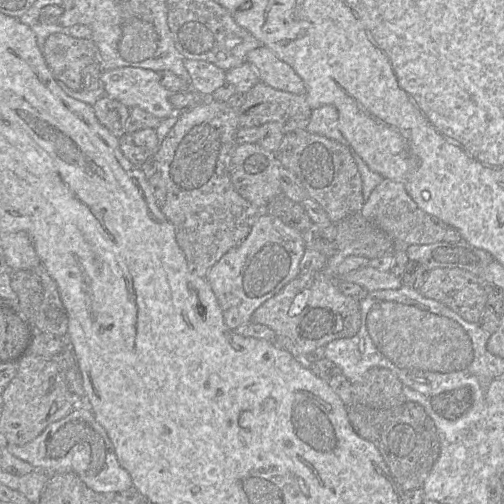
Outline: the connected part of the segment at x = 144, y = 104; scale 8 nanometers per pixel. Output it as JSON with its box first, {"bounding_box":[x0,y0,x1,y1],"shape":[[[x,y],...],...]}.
{"bounding_box":[100,67,175,120],"shape":[[[120,67],[102,71],[100,80],[104,84],[106,95],[128,108],[139,107],[159,120],[169,118],[175,113],[169,101],[171,92],[160,84],[158,73],[153,70],[139,67]]]}

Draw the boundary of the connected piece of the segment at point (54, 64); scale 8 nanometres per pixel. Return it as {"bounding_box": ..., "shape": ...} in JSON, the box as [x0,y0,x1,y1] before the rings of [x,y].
{"bounding_box":[42,32,97,91],"shape":[[[58,32],[48,36],[43,45],[42,54],[58,82],[63,82],[74,91],[83,90],[83,71],[97,58],[97,47],[91,38],[74,38]]]}

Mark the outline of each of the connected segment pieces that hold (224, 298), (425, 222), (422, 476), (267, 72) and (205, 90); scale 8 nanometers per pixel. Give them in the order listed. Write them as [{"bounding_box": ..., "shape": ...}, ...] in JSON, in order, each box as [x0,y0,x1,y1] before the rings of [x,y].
[{"bounding_box":[206,213,305,330],"shape":[[[261,213],[245,240],[224,254],[206,275],[228,328],[233,330],[252,323],[253,312],[298,276],[305,249],[298,230],[273,215]]]},{"bounding_box":[359,178,448,251],"shape":[[[384,178],[373,189],[359,214],[392,239],[395,251],[406,251],[410,245],[426,245],[444,241],[448,228],[448,225],[439,218],[419,208],[402,183],[387,178]]]},{"bounding_box":[346,401,441,491],"shape":[[[411,401],[390,409],[373,409],[361,404],[350,404],[346,408],[354,431],[378,448],[398,486],[403,491],[422,487],[441,448],[435,422],[425,409]]]},{"bounding_box":[246,45,305,94],"shape":[[[261,45],[251,50],[246,56],[246,62],[255,68],[260,81],[270,87],[294,94],[305,93],[305,84],[302,78],[269,48]]]},{"bounding_box":[184,59,226,97],"shape":[[[184,59],[184,67],[190,76],[191,89],[204,97],[210,97],[226,82],[226,72],[210,62]]]}]

